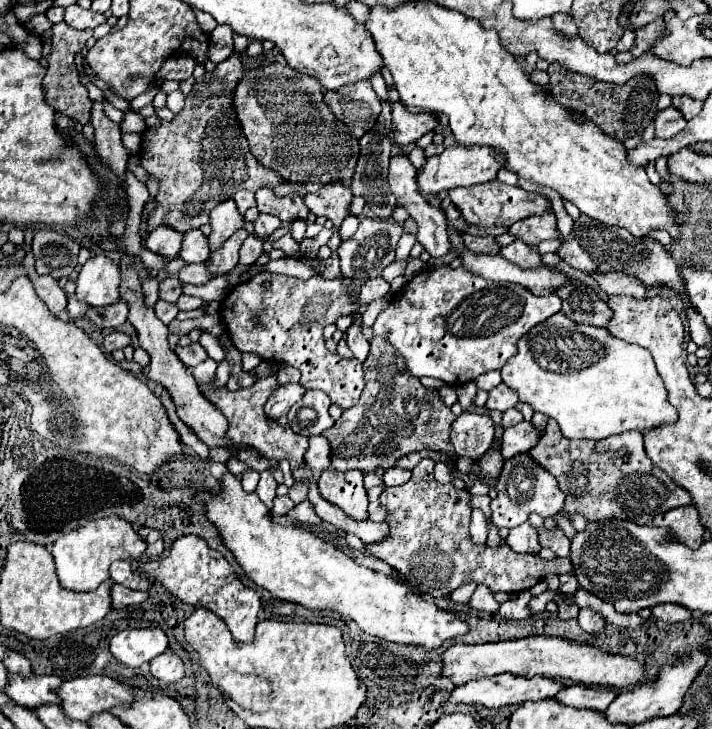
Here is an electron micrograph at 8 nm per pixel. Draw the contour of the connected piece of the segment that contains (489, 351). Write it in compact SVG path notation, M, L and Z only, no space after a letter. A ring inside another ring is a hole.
M448 265L416 275L408 281L390 301L390 305L376 317L372 331L382 335L390 345L394 345L406 361L408 371L414 377L434 377L448 385L462 385L474 381L478 375L502 369L502 365L516 353L518 339L528 333L534 325L546 321L550 315L560 311L560 297L536 297L528 289L516 283L494 283L466 269L450 269Z

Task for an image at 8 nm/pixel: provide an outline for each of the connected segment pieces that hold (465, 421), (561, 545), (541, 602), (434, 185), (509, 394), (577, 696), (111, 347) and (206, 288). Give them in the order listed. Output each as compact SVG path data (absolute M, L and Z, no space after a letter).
M462 413L450 427L450 443L460 457L480 459L494 439L494 423L486 415Z
M540 527L538 529L538 541L542 547L552 549L558 557L568 557L570 555L570 539L564 535L564 531L558 529L546 529Z
M544 591L544 593L536 595L536 597L532 597L532 599L530 599L530 613L534 613L534 615L542 613L544 607L546 607L546 603L548 603L548 601L554 601L554 597L558 597L556 591Z
M452 145L446 147L440 155L426 159L424 169L418 173L418 187L424 195L436 195L442 189L454 187L470 187L478 183L494 181L498 171L504 167L504 155L492 147L466 147L466 145Z
M500 383L498 387L494 387L490 393L488 393L488 401L486 401L486 407L488 409L498 409L498 411L506 411L506 409L512 409L516 403L518 403L518 397L512 389L508 389L504 383Z
M570 685L562 689L556 699L564 705L572 705L578 709L596 709L606 711L608 705L616 699L616 689L604 689L604 687L588 687L588 685Z
M113 331L105 337L102 347L107 354L111 354L114 350L124 349L131 345L131 339L123 332Z
M214 277L206 285L184 285L186 295L202 297L202 301L222 301L228 292L228 277Z

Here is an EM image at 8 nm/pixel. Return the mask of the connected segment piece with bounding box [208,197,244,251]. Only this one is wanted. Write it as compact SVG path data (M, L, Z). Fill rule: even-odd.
M232 197L218 203L210 211L210 225L212 225L212 235L208 241L212 251L216 251L226 239L230 239L238 229L244 227L244 217L240 215Z

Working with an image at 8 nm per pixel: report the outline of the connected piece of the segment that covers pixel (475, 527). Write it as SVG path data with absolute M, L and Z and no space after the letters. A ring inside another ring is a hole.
M474 509L472 511L472 521L470 521L470 539L478 545L486 543L486 537L488 537L488 527L486 527L486 521L484 521L484 513L480 509Z

